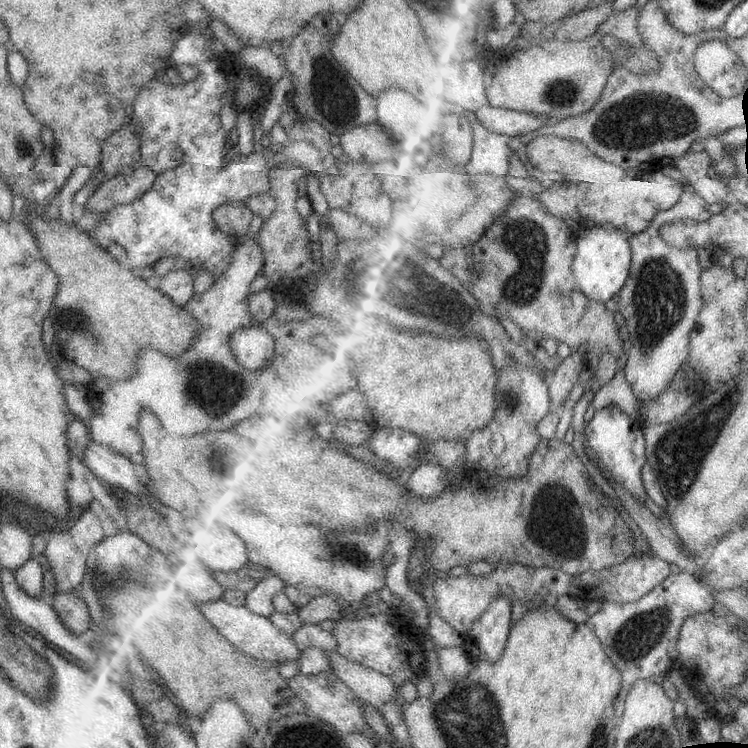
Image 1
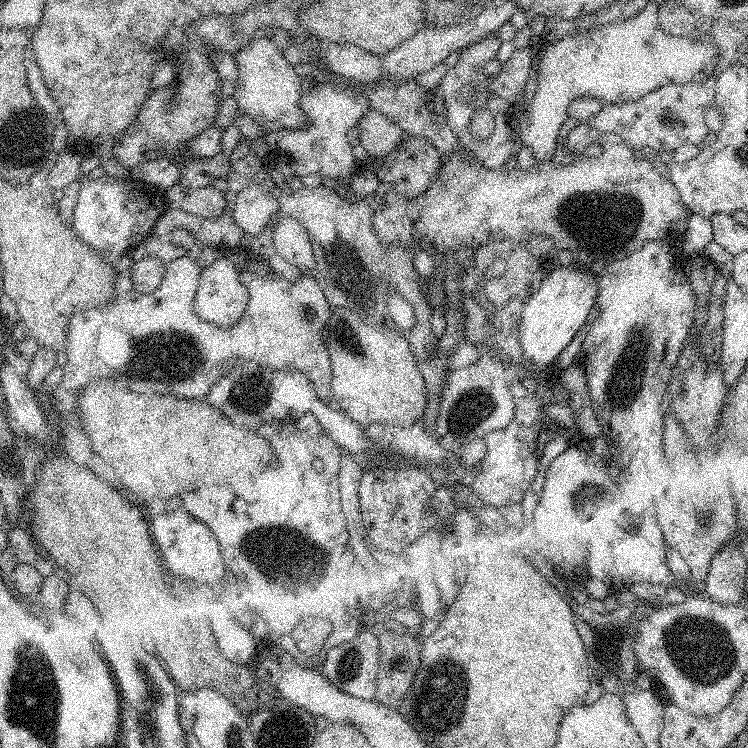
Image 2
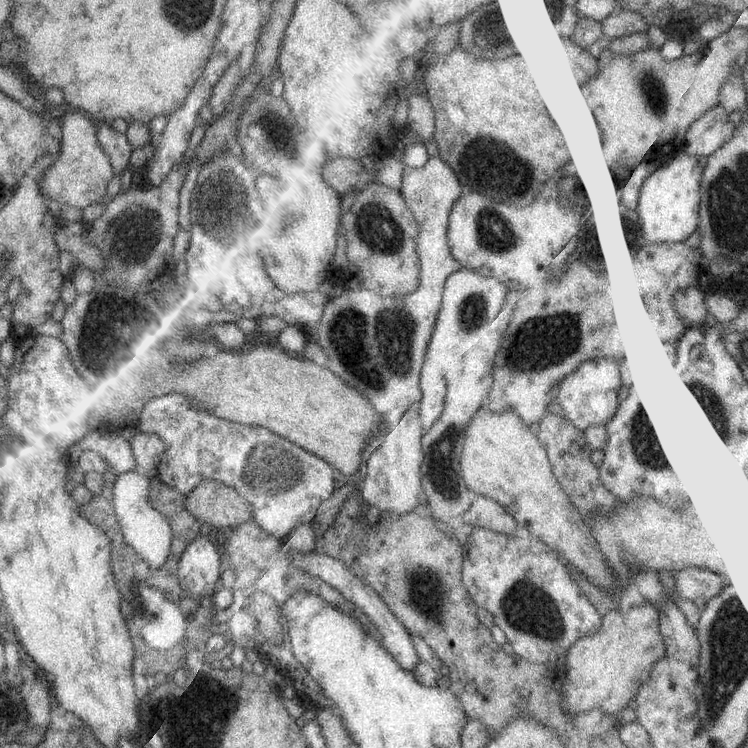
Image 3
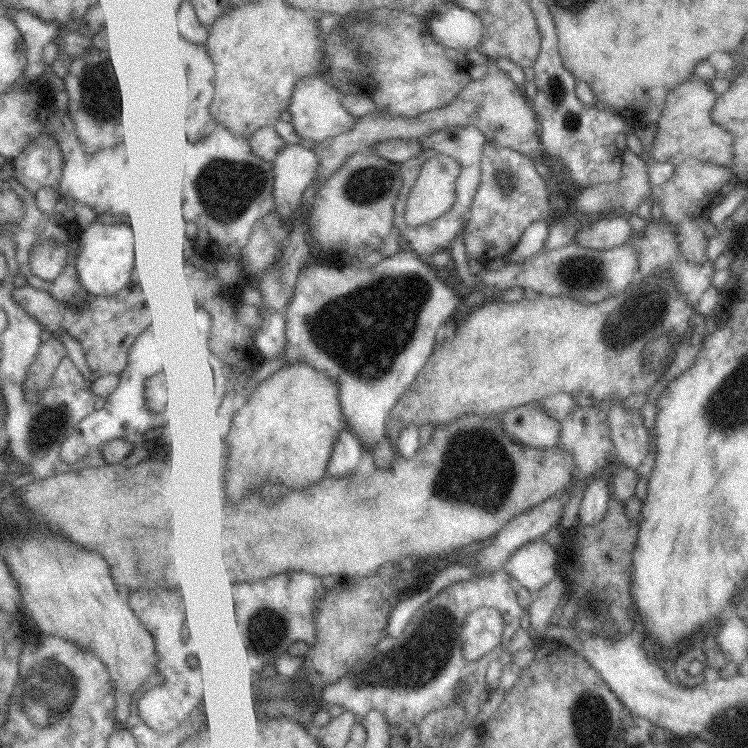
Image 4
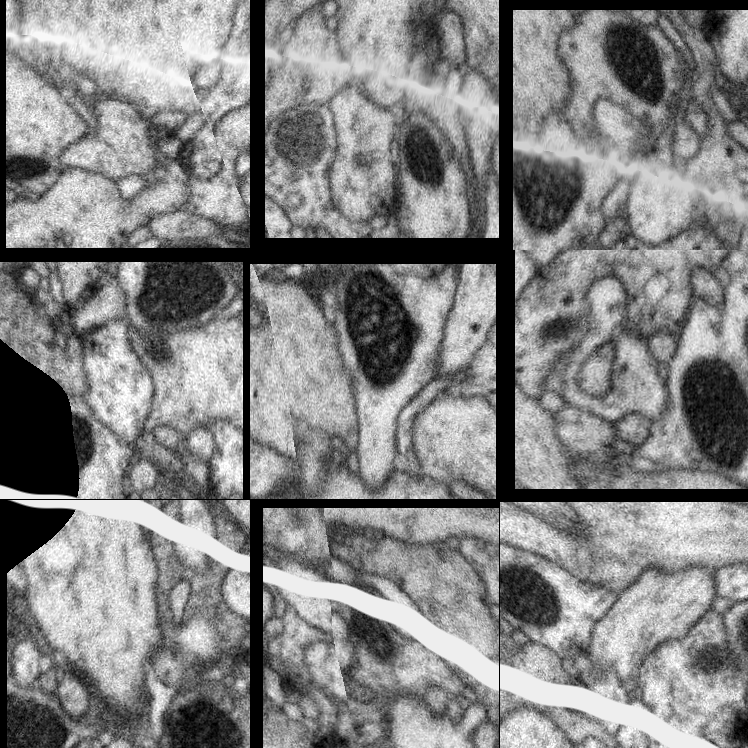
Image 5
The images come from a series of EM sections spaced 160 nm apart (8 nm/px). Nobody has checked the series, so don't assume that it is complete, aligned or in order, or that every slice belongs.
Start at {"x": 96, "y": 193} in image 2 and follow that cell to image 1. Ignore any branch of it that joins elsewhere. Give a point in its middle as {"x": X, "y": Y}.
{"x": 185, "y": 151}

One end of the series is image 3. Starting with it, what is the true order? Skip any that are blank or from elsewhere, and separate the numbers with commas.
3, 5, 4, 1, 2

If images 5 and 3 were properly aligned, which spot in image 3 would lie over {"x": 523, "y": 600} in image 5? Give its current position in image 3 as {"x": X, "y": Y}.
{"x": 519, "y": 609}

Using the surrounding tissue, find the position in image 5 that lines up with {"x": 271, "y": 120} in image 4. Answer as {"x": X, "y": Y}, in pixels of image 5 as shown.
{"x": 481, "y": 55}

